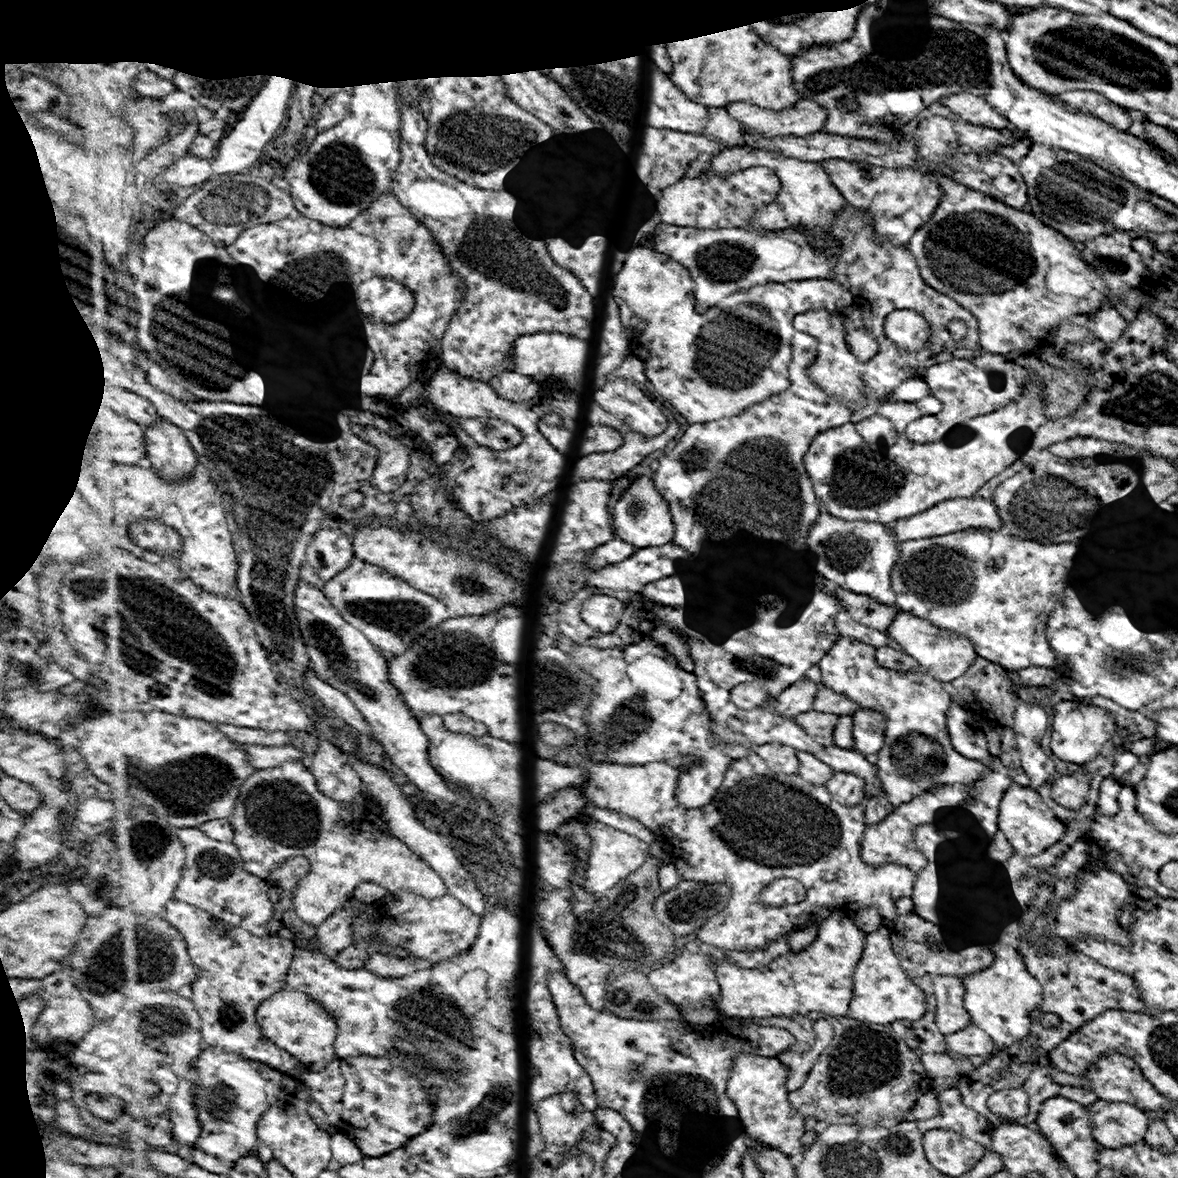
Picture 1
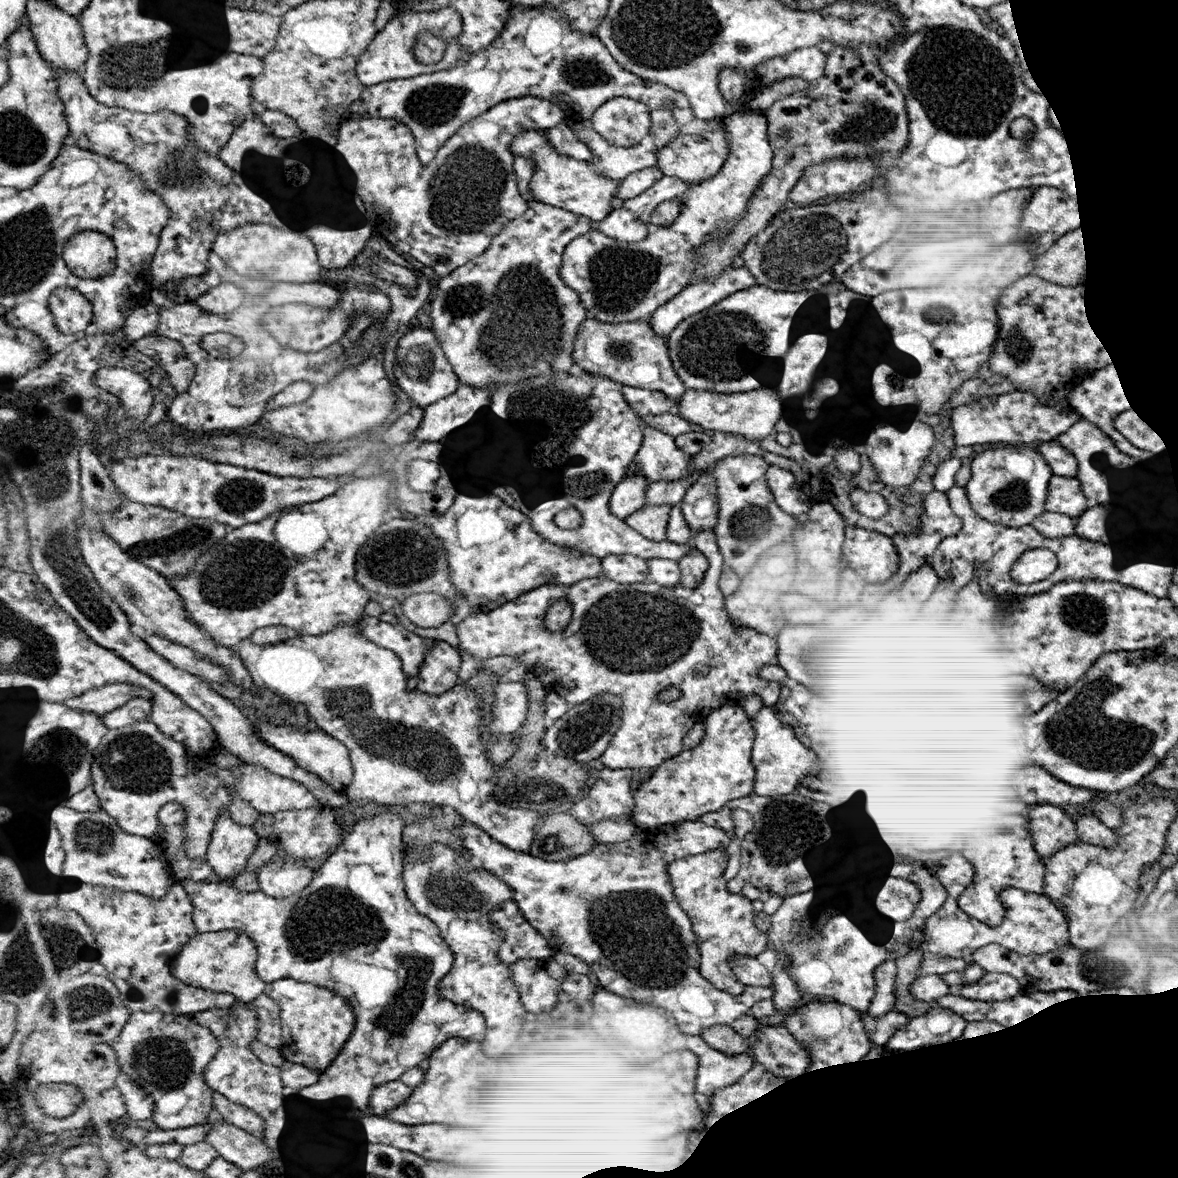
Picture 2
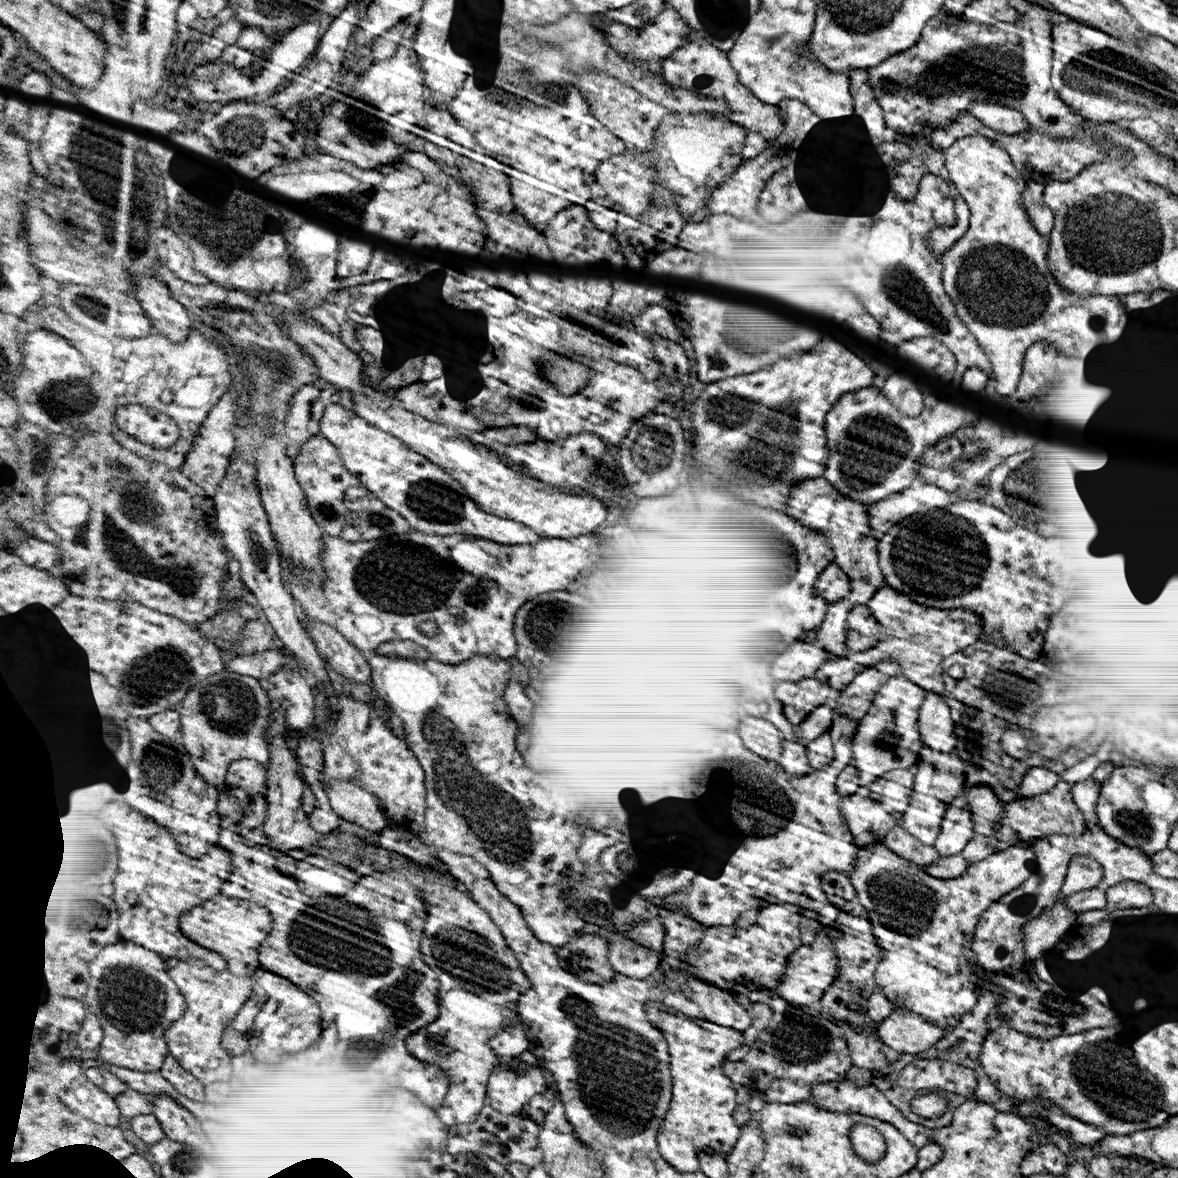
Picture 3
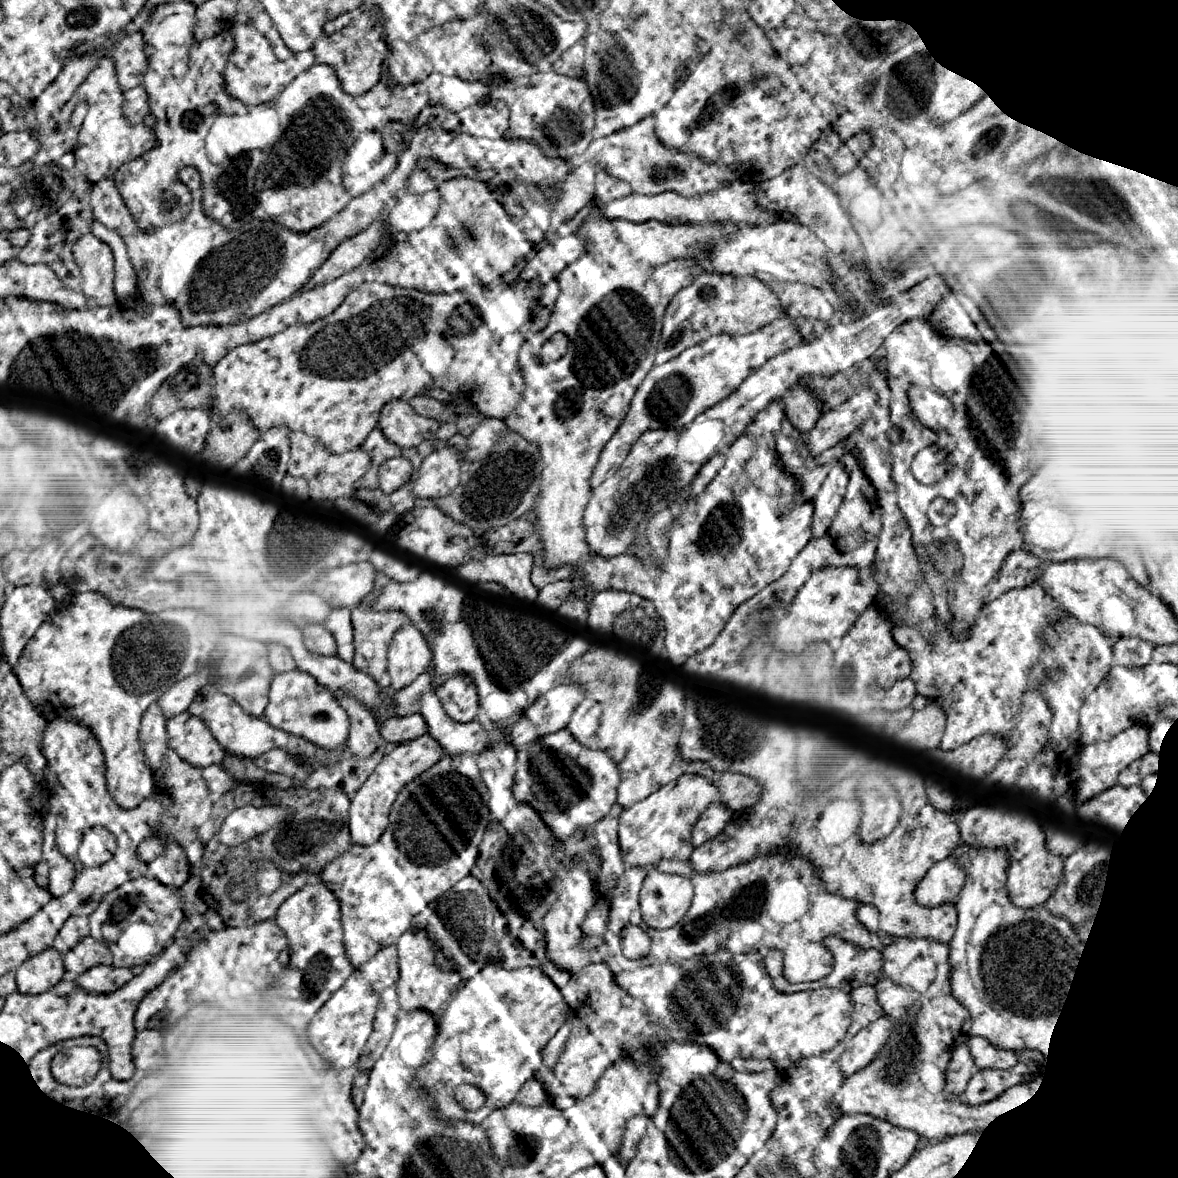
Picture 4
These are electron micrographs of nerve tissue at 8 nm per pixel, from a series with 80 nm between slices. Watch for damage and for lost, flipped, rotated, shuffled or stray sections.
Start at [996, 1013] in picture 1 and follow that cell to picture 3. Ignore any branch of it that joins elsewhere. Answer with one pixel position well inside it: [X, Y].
[927, 925]

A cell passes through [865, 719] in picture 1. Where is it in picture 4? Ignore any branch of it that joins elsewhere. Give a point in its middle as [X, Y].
[363, 738]

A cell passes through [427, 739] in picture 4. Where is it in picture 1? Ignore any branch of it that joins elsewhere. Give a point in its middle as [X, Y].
[947, 655]

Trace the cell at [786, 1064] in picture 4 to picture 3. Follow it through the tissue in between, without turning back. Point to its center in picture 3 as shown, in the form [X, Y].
[998, 276]

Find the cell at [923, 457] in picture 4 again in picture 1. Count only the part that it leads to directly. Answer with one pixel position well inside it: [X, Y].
[385, 300]

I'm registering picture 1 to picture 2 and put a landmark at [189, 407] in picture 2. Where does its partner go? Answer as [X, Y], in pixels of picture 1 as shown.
[441, 484]

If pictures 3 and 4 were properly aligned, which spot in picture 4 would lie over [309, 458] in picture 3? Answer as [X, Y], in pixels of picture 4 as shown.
[756, 294]

